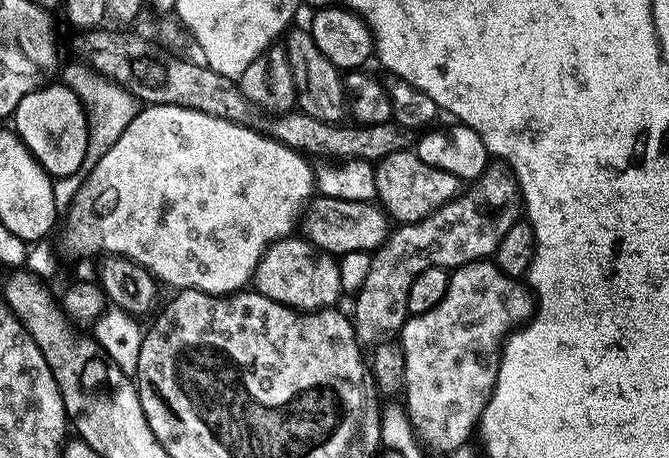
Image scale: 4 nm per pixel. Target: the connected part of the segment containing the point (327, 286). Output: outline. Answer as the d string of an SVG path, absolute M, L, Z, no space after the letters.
M306 238L296 239L279 240L264 252L256 267L255 291L302 313L333 307L340 296L340 287L344 284L340 277L341 261L331 252L323 252Z

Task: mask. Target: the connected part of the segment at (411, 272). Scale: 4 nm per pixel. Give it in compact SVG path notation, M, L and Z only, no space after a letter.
M490 166L484 173L471 181L467 188L446 204L439 208L422 222L413 224L401 224L384 241L381 248L371 253L372 265L360 284L360 293L356 296L356 309L350 312L350 319L356 330L356 338L361 345L377 346L391 341L404 326L404 321L409 315L408 299L410 298L410 286L418 274L427 268L446 268L455 270L464 264L475 260L489 259L495 253L498 242L502 242L502 234L510 230L522 216L522 201L518 193L512 174L500 166Z

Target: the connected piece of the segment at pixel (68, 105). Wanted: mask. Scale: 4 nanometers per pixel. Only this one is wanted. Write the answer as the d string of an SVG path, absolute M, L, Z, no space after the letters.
M49 82L18 102L14 113L14 131L49 176L74 175L81 171L86 158L88 115L78 95L61 82Z

